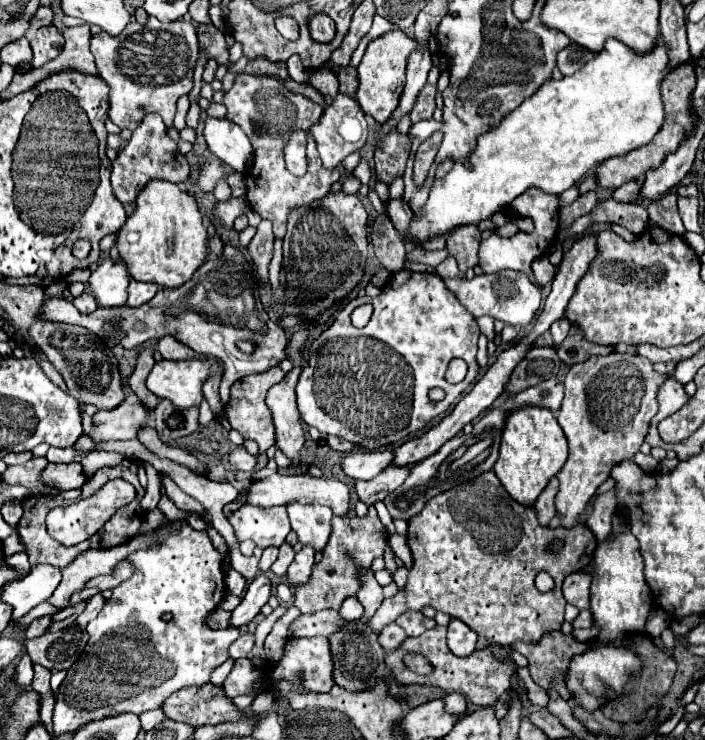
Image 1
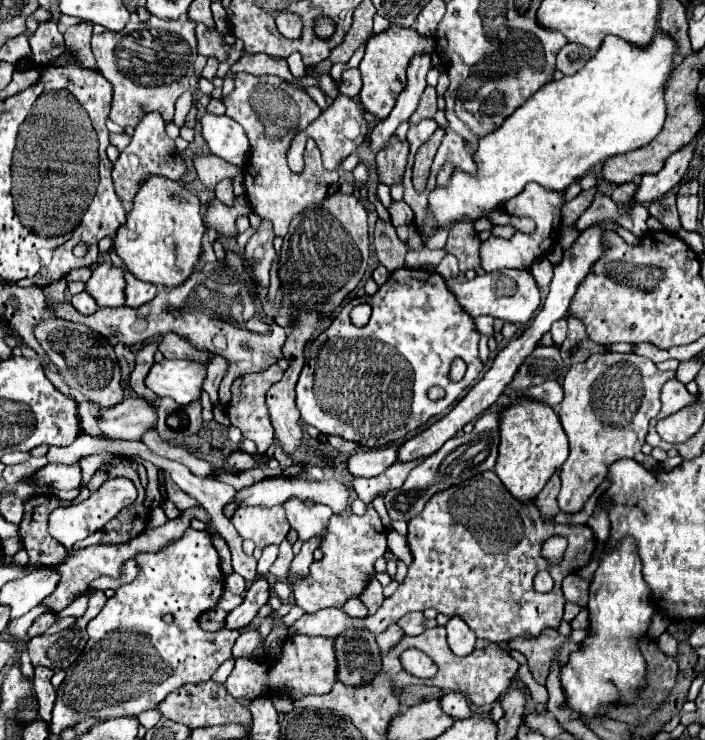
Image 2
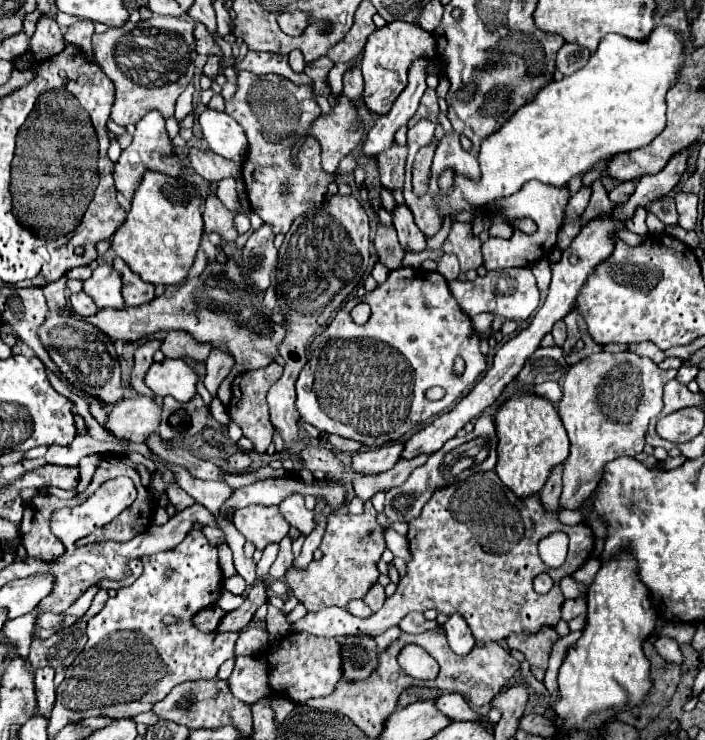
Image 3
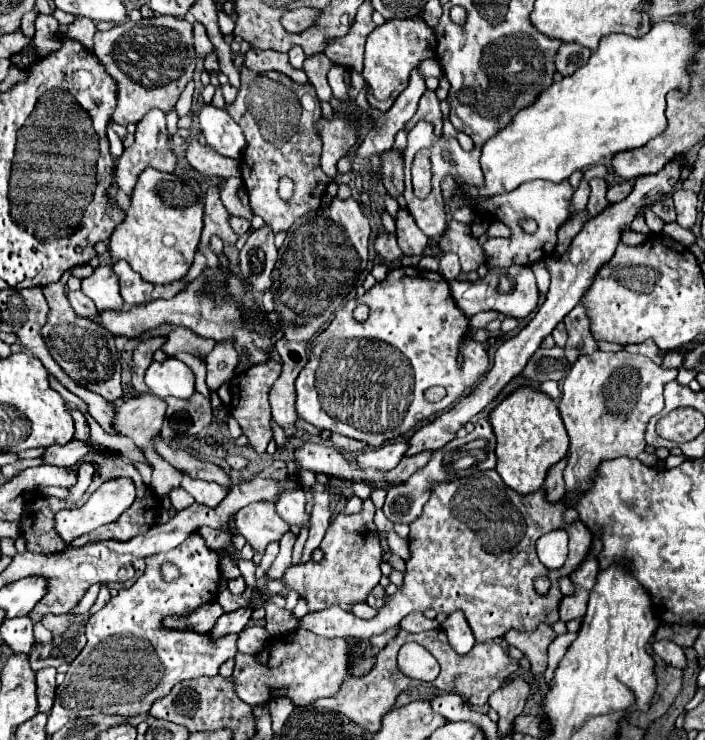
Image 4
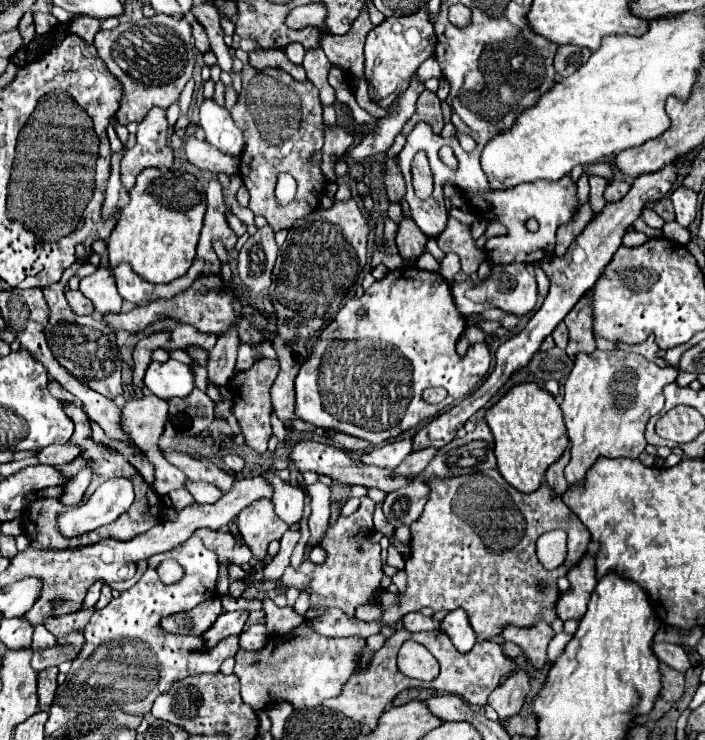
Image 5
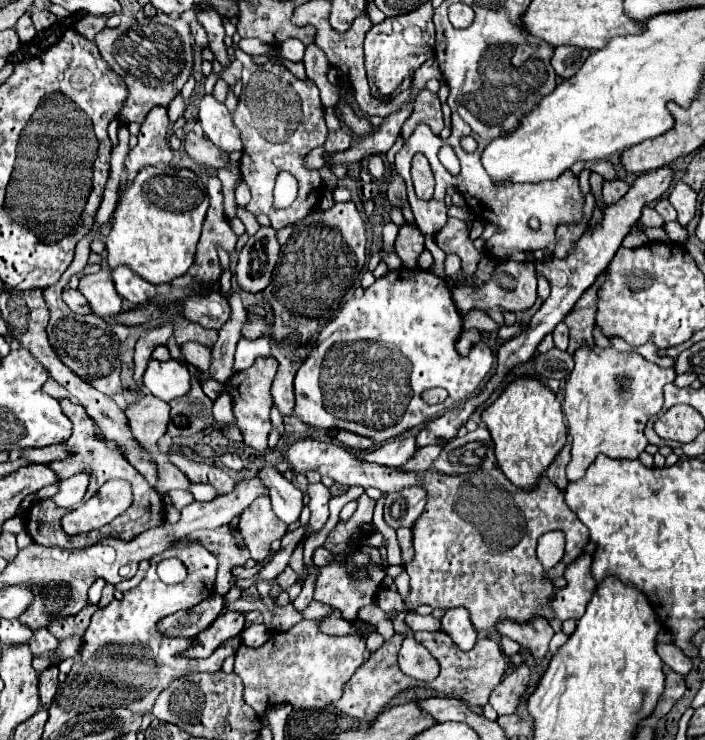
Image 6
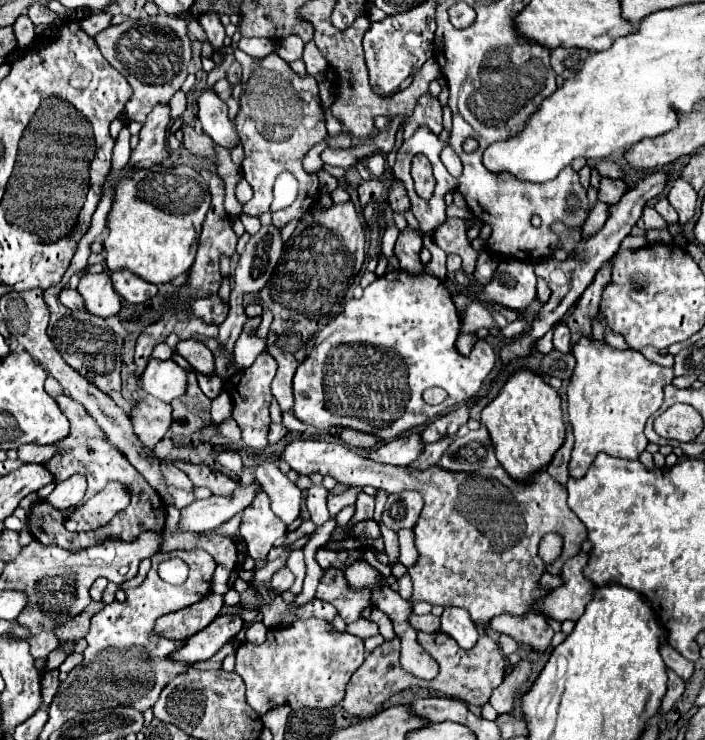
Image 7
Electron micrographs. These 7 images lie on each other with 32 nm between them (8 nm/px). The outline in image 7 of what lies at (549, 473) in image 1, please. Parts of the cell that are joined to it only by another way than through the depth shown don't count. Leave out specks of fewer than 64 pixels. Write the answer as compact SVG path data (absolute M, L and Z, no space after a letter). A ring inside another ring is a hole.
M530 370L516 372L502 386L500 394L482 410L482 424L492 436L500 466L518 482L530 482L536 472L544 470L566 438L558 392Z

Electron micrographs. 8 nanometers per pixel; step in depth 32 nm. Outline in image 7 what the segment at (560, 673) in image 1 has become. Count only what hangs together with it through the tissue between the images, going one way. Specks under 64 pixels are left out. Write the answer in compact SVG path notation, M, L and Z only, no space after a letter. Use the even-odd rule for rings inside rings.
M534 614L526 616L526 620L514 620L514 616L498 616L490 628L498 634L508 634L520 644L528 644L536 652L544 652L550 646L554 630L548 626L546 616Z

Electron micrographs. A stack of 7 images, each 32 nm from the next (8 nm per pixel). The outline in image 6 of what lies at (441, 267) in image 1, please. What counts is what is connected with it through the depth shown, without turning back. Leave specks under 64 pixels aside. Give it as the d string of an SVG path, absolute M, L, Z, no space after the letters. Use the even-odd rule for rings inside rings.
M448 254L444 260L444 274L446 278L452 278L460 272L460 258L456 254Z

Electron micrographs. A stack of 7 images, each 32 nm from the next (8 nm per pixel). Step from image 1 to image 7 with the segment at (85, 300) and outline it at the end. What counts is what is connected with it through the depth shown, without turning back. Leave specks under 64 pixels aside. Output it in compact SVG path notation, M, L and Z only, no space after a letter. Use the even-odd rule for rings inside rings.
M64 288L60 292L60 300L64 306L68 306L70 310L86 310L82 304L82 296L78 294L78 290L70 290L70 288Z

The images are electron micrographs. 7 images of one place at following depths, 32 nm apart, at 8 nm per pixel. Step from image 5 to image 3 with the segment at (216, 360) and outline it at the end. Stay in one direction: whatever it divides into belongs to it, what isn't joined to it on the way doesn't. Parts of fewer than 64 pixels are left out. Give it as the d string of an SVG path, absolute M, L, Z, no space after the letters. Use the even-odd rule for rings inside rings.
M210 352L208 360L206 360L204 386L212 398L216 398L216 390L218 390L220 382L224 380L224 376L228 376L230 364L234 364L234 360L230 360L224 352Z

